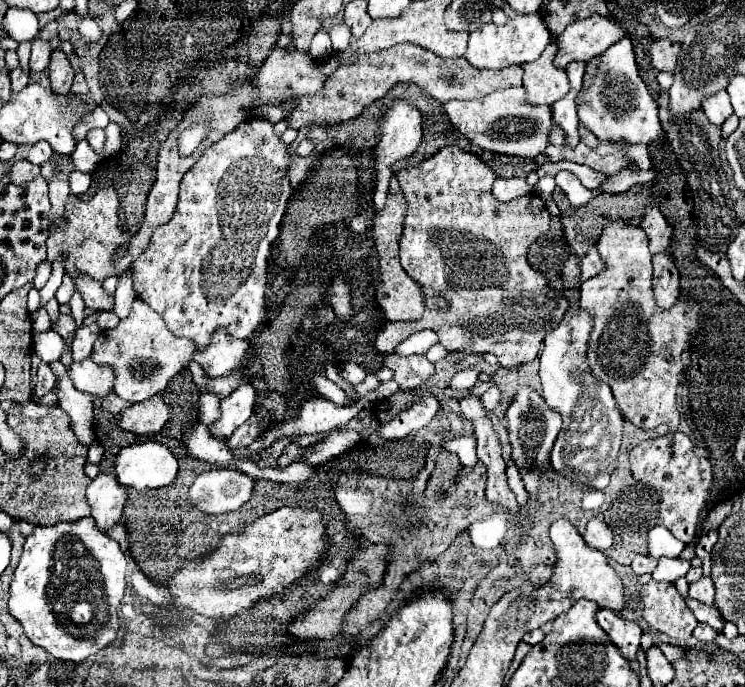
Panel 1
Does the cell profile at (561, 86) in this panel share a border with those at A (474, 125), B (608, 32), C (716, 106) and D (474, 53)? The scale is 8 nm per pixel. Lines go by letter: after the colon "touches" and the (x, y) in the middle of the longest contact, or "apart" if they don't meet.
A: touches (532, 102)
B: touches (555, 56)
C: apart
D: touches (539, 55)

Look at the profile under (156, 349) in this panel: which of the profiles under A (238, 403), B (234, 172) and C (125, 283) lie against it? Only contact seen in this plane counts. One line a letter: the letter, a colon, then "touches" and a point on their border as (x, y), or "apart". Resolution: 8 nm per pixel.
A: apart
B: touches (166, 324)
C: touches (130, 310)

